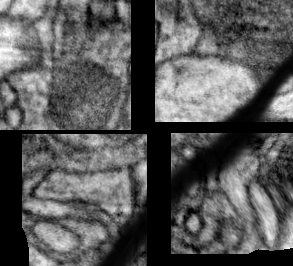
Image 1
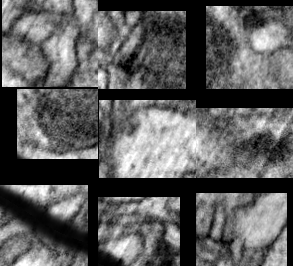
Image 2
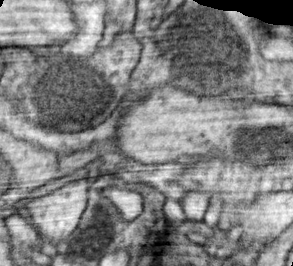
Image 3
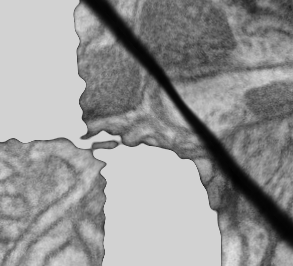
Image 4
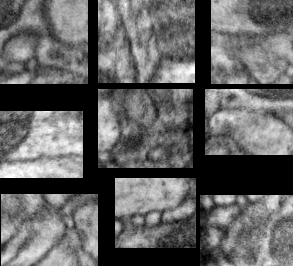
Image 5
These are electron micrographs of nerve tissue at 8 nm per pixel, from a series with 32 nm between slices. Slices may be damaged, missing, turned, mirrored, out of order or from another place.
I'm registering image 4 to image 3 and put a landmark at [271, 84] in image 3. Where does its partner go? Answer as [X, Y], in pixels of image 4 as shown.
[259, 53]

